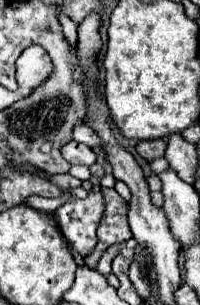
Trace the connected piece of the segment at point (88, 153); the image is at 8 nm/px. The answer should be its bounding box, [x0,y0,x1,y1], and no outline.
[61,140,97,166]

